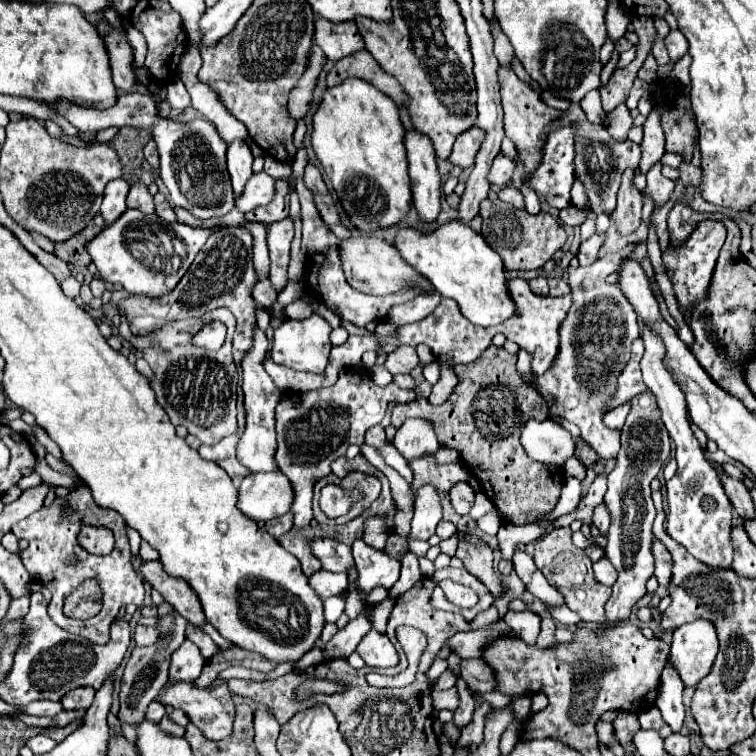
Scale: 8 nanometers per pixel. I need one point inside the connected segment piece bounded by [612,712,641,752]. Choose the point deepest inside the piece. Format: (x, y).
(626, 724)

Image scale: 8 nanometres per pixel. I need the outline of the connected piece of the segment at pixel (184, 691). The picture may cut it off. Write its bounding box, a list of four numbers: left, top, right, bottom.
[158,682,234,740]

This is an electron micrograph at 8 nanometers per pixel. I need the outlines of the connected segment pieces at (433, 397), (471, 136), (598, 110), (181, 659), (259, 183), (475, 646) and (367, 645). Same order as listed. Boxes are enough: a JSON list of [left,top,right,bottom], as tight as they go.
[[428,362,456,406],[448,128,484,168],[580,89,606,124],[170,640,204,680],[236,172,274,214],[446,630,488,658],[356,630,398,668]]

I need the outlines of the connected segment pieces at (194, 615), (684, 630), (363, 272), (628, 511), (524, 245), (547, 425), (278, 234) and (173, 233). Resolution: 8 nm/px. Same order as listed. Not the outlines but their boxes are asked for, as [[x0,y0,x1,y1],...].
[[140,562,206,626],[670,618,716,686],[338,236,432,296],[604,392,670,622],[480,200,568,270],[520,418,574,466],[268,218,294,290],[86,210,210,296]]

